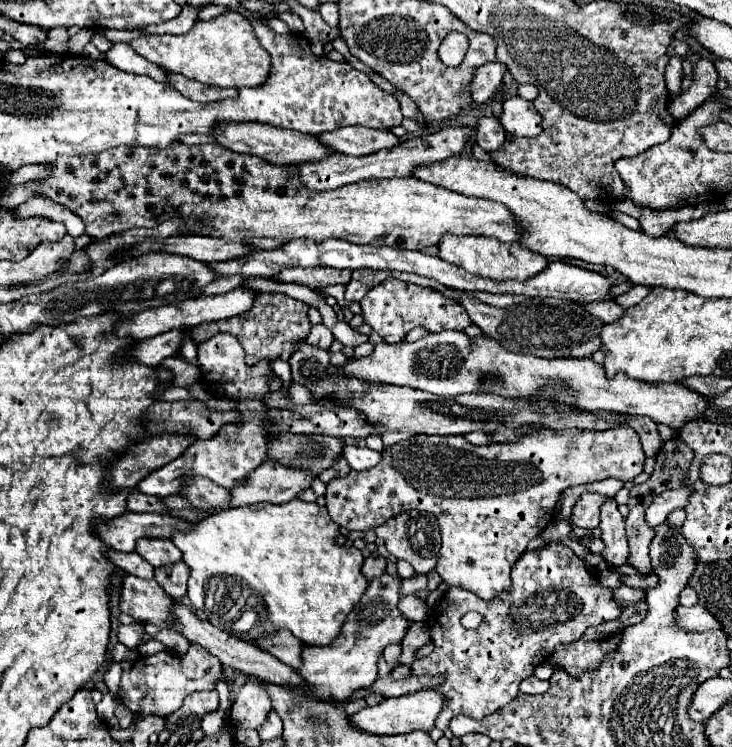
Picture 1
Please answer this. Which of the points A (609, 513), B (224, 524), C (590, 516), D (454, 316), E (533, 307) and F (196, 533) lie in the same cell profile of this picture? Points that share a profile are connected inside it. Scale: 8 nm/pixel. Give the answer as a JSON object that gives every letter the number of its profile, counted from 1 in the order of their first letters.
{"A":1,"B":2,"C":3,"D":4,"E":5,"F":2}

